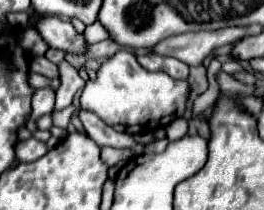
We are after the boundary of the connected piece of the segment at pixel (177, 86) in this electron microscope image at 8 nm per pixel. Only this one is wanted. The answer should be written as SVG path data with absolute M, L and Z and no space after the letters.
M117 51L113 57L105 59L97 71L95 79L89 79L81 93L81 109L95 113L103 119L103 123L131 133L147 133L149 129L169 125L171 121L183 117L187 99L189 99L189 83L171 79L163 71L147 71L143 69L131 51Z

